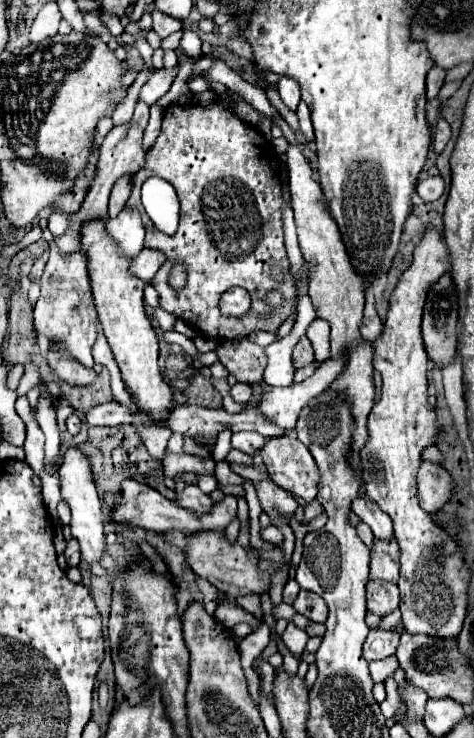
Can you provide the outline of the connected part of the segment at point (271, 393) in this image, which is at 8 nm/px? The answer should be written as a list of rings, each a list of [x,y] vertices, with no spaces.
[[[328,358],[308,380],[288,388],[270,388],[268,392],[264,392],[258,408],[274,424],[292,430],[304,404],[310,398],[318,396],[326,386],[330,386],[330,382],[334,382],[334,378],[340,372],[342,372],[342,358]]]

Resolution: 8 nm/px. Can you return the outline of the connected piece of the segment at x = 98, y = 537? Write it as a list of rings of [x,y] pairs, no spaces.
[[[76,446],[68,448],[64,452],[64,458],[62,458],[62,464],[60,464],[60,470],[58,470],[58,478],[60,478],[62,500],[68,504],[70,512],[72,512],[70,528],[72,528],[72,536],[80,542],[82,560],[88,562],[88,564],[94,564],[106,552],[106,536],[104,536],[104,516],[102,516],[100,500],[98,500],[98,494],[96,494],[90,462],[88,462],[86,454],[82,454],[82,450],[78,450]]]

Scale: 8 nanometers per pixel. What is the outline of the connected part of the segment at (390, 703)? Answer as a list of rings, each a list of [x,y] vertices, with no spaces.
[[[388,677],[384,681],[386,689],[386,699],[380,704],[380,709],[386,719],[392,718],[395,712],[401,710],[405,705],[400,694],[398,693],[398,686],[393,677]]]

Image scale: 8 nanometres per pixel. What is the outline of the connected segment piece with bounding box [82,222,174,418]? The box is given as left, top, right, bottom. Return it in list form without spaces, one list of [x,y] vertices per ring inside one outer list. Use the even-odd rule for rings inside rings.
[[[90,222],[90,226],[82,230],[82,250],[90,262],[88,270],[98,320],[102,322],[108,344],[116,356],[124,384],[134,392],[136,402],[148,416],[164,418],[172,410],[174,398],[158,368],[158,336],[150,316],[144,310],[146,282],[130,274],[132,258],[122,258],[122,250],[118,250],[118,244],[106,232],[106,222]]]

